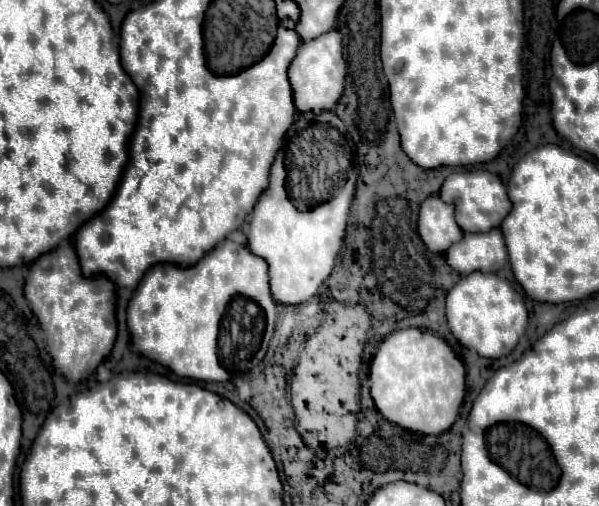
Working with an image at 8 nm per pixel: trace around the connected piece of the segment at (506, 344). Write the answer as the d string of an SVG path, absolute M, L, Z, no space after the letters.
M468 274L446 296L446 320L456 340L484 358L508 356L528 324L522 296L496 274Z

